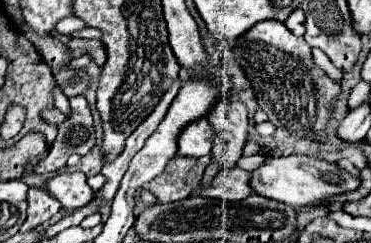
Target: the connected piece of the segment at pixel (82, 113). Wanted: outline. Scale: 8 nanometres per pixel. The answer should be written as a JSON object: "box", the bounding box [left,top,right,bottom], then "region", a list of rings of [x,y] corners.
{"box":[37,96,95,174],"region":[[[75,96],[71,102],[71,118],[59,124],[59,134],[53,142],[53,152],[49,158],[39,162],[37,174],[49,174],[65,168],[71,154],[89,154],[95,148],[95,126],[89,102],[85,96]]]}

